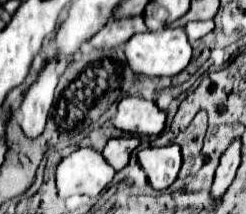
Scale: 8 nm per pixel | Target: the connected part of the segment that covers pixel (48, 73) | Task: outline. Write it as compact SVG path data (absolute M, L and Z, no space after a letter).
M48 62L48 66L44 66L38 72L36 82L28 88L20 104L20 128L28 140L34 140L44 132L58 78L60 78L58 64Z

